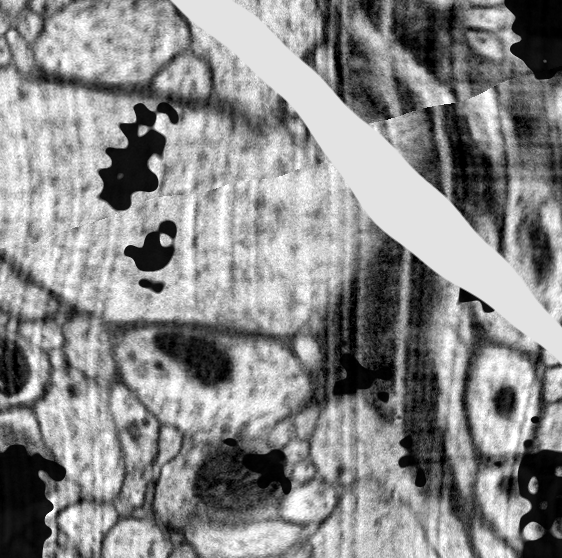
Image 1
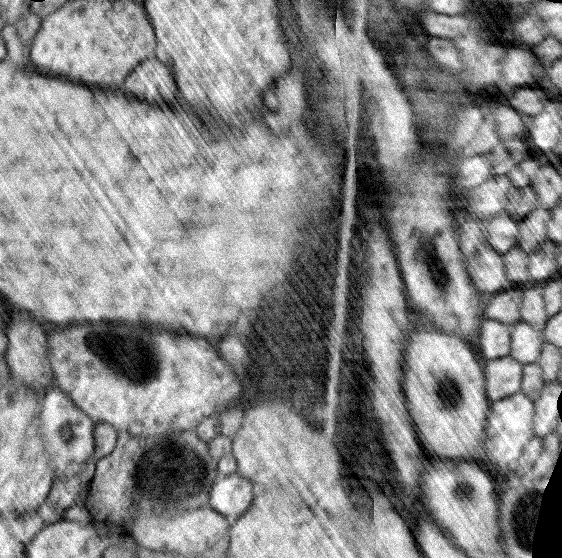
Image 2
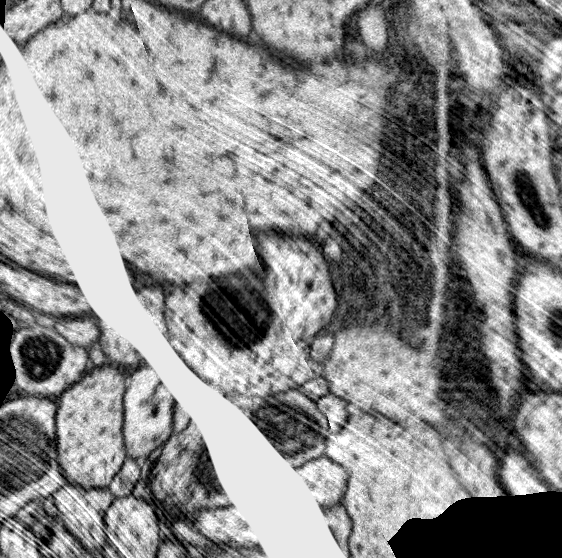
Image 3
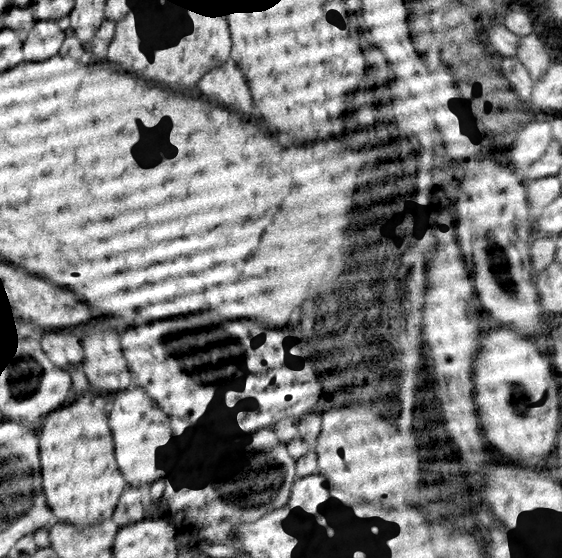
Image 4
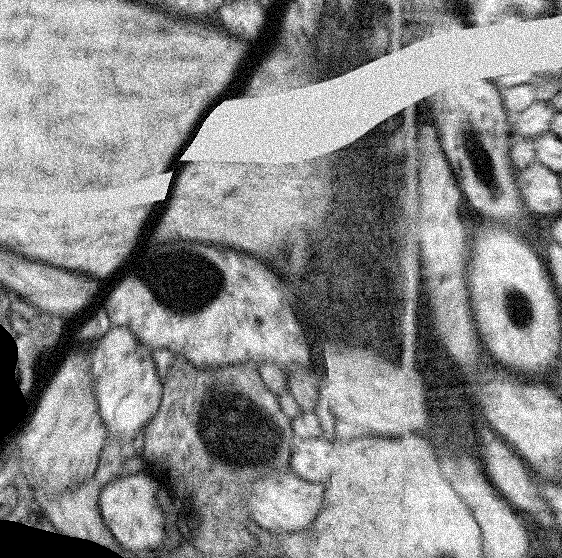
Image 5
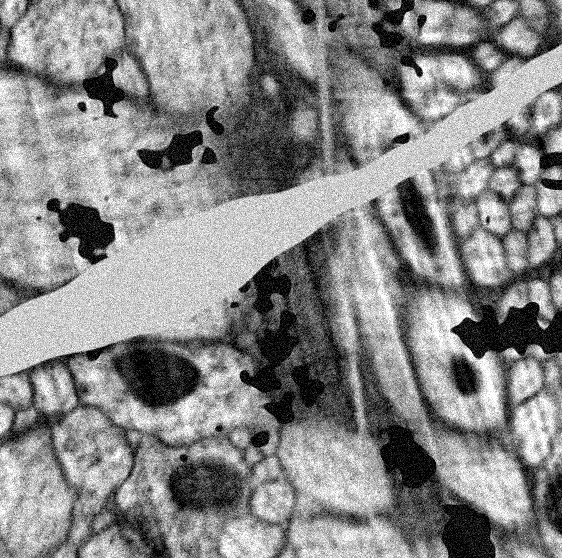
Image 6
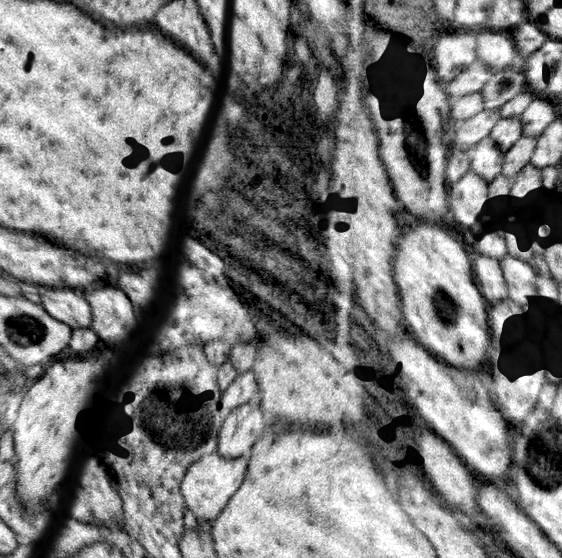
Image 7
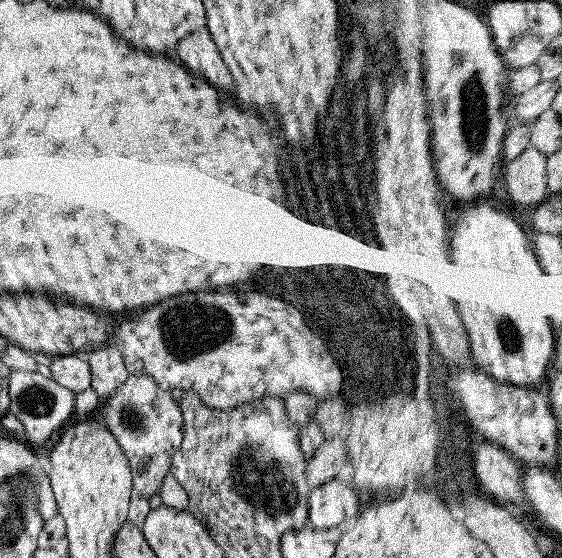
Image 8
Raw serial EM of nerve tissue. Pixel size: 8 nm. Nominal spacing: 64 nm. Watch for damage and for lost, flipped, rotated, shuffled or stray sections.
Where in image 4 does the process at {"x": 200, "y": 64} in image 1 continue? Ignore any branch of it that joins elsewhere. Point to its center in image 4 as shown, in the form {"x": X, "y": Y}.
{"x": 225, "y": 84}

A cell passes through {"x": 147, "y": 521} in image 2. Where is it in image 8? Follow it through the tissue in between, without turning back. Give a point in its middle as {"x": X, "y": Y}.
{"x": 305, "y": 556}

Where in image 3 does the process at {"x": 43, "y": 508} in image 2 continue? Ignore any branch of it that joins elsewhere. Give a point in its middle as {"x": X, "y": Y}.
{"x": 124, "y": 483}

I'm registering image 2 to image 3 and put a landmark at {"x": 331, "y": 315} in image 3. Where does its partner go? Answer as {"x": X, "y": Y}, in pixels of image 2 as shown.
{"x": 239, "y": 398}

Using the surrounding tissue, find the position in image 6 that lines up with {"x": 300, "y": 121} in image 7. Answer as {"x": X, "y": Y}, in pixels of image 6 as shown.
{"x": 274, "y": 154}

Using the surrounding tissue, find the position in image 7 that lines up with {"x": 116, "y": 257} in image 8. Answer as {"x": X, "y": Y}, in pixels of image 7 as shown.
{"x": 116, "y": 209}

